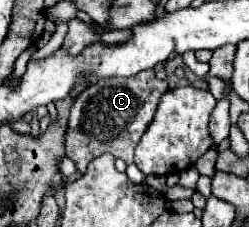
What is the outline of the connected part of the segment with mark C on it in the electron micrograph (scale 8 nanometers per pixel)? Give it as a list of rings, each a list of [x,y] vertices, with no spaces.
[[[145,70],[135,78],[105,78],[91,86],[91,90],[83,90],[69,110],[65,134],[65,154],[75,162],[77,172],[85,174],[87,164],[105,152],[125,160],[125,164],[133,164],[133,150],[153,120],[157,104],[167,90],[167,78],[159,80],[153,70]]]

